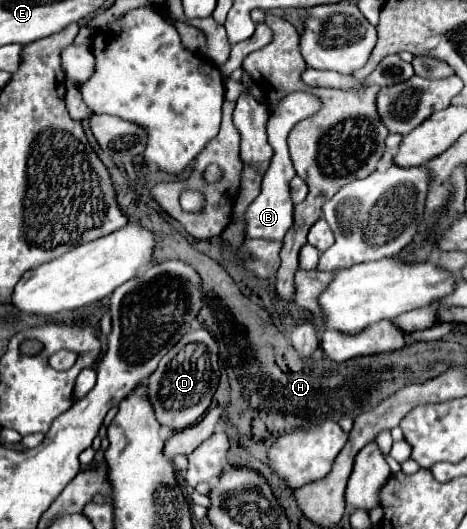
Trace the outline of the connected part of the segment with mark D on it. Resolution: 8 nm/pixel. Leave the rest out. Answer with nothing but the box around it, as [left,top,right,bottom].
[149,329,219,429]

